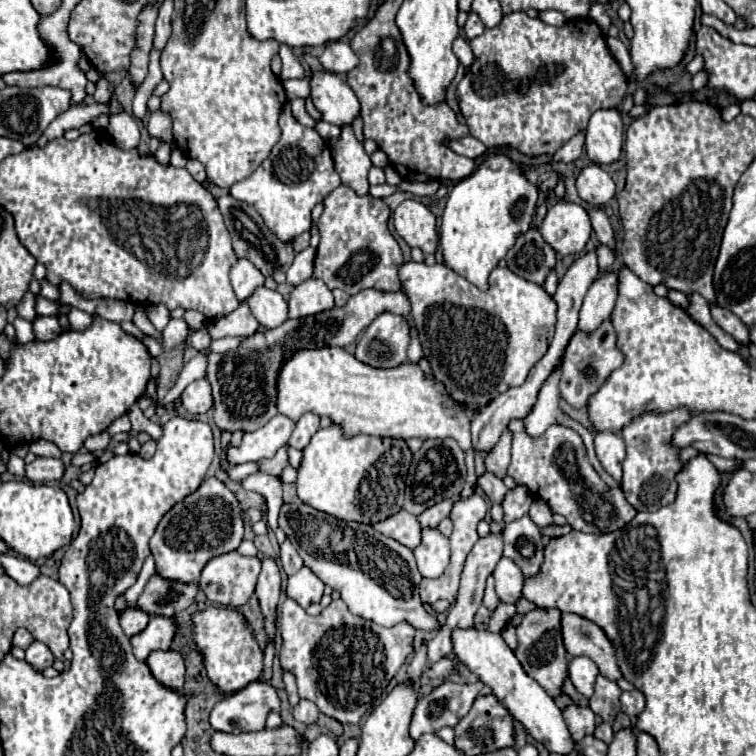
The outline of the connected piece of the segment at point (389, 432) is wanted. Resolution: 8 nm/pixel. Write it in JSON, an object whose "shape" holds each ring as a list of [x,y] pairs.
{"shape":[[[320,348],[320,350],[300,350],[296,356],[292,356],[280,370],[278,376],[278,412],[288,416],[290,420],[298,420],[306,412],[314,412],[320,418],[328,416],[332,424],[340,426],[346,438],[352,438],[354,434],[368,434],[368,436],[390,436],[390,438],[448,438],[452,436],[460,448],[466,454],[468,462],[468,480],[462,490],[462,498],[468,498],[474,494],[474,450],[470,444],[470,422],[476,416],[476,410],[464,410],[450,396],[446,396],[444,386],[438,384],[434,378],[426,380],[418,364],[404,362],[396,368],[372,368],[368,364],[362,364],[352,354],[348,354],[344,348]]]}

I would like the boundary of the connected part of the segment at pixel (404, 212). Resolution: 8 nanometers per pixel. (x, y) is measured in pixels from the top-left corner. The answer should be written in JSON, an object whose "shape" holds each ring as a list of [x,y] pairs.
{"shape":[[[404,200],[394,210],[394,228],[410,248],[420,248],[424,254],[438,250],[436,216],[418,200]]]}

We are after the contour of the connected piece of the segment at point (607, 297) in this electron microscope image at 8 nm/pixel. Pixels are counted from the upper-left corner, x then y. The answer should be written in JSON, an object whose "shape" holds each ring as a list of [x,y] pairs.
{"shape":[[[618,272],[600,274],[600,278],[594,280],[584,298],[578,330],[592,332],[594,328],[598,328],[600,322],[610,318],[616,296],[618,296]]]}

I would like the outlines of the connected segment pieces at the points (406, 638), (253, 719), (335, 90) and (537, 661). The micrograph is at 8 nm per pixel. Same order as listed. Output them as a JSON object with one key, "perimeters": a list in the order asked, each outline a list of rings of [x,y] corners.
{"perimeters":[[[[286,598],[280,608],[278,630],[282,636],[280,648],[280,664],[284,670],[294,672],[298,680],[300,698],[314,702],[320,712],[330,718],[336,718],[342,724],[358,724],[360,718],[372,708],[372,704],[382,696],[388,682],[398,674],[404,660],[414,652],[414,628],[410,624],[398,624],[394,628],[384,628],[374,622],[368,622],[360,616],[354,616],[348,606],[340,600],[332,600],[328,608],[324,608],[318,616],[308,616],[298,602]]],[[[258,680],[220,700],[210,712],[210,726],[228,734],[264,730],[270,710],[280,710],[280,698],[270,684]]],[[[312,72],[310,76],[312,94],[316,110],[322,114],[324,122],[334,126],[352,126],[360,116],[360,102],[350,86],[332,72]]],[[[532,610],[524,614],[520,626],[516,628],[518,648],[514,650],[518,662],[526,670],[530,678],[534,678],[548,694],[550,698],[558,698],[562,694],[562,686],[566,680],[566,648],[562,642],[560,632],[560,610]]]]}

